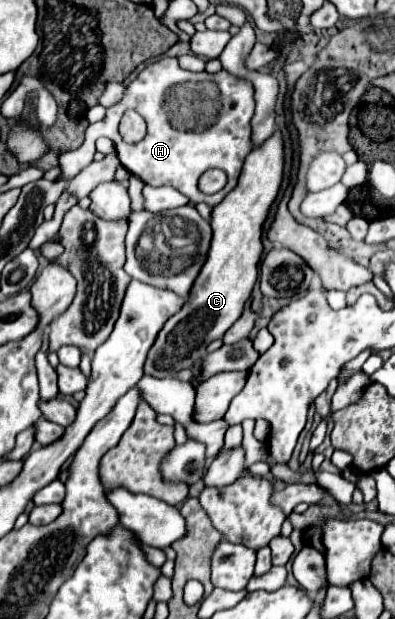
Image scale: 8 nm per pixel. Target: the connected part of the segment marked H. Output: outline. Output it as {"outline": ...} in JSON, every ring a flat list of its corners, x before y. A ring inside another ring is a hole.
{"outline":[[164,56,162,60,156,60,154,64,146,66,136,76,136,80,132,80,126,86,126,94,122,102,108,108,106,118,102,122,88,126,84,144,80,148,60,156,60,166,62,166,60,178,72,180,82,168,86,168,92,162,96,152,94,150,96,138,110,136,110,140,116,144,120,164,128,172,140,176,150,186,172,186,184,196,188,196,192,204,206,202,212,208,230,190,234,190,244,158,254,148,252,126,250,126,252,114,254,114,252,94,254,90,246,80,238,80,224,70,218,74,208,74,208,72,192,74,188,70,182,70,176,58],[128,108,136,110,146,120,146,126,148,126,146,136,138,144,126,144,122,142,118,134,122,112],[218,116,220,116,220,128,212,128],[208,168,220,168,228,176,226,188,222,188,220,192,212,196,202,194,198,190,198,178]]}

